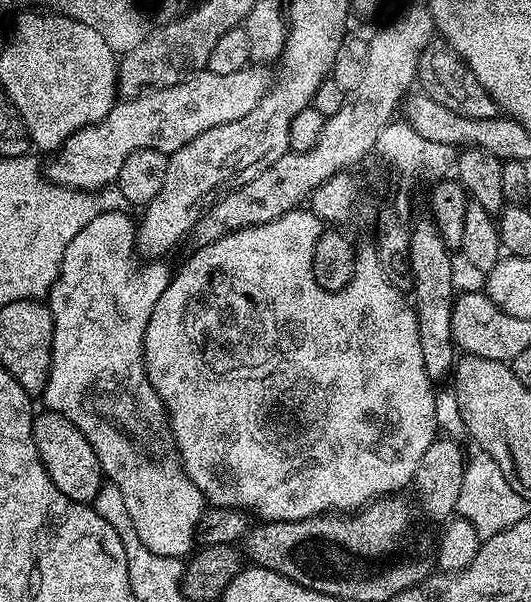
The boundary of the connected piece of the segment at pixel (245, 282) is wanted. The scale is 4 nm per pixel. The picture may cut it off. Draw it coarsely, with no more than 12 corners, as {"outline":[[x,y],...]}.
{"outline":[[372,245],[192,251],[145,371],[210,507],[359,510],[438,437]]}

